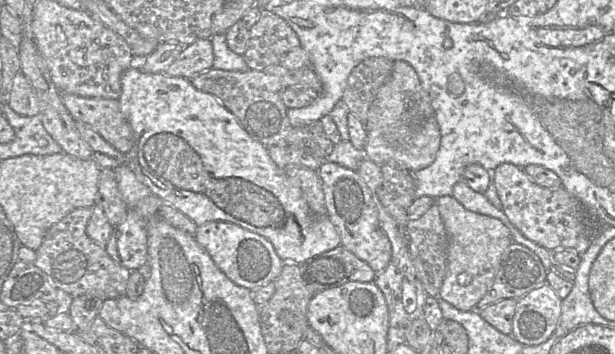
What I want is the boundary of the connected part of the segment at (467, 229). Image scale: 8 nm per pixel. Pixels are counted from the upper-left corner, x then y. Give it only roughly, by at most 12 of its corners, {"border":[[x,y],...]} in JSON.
{"border":[[451,195],[436,205],[448,236],[438,295],[473,310],[512,243],[499,219]]}

